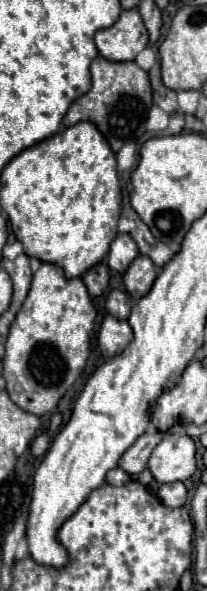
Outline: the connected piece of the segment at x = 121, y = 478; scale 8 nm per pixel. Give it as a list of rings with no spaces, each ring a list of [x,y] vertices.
[[[115,468],[115,470],[111,470],[111,472],[107,474],[107,482],[113,484],[113,486],[123,486],[123,484],[131,482],[131,476],[129,476],[125,470]]]

